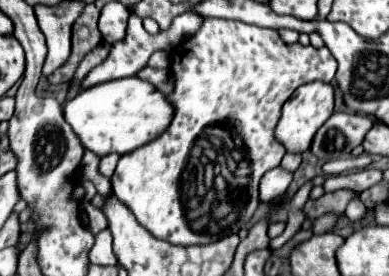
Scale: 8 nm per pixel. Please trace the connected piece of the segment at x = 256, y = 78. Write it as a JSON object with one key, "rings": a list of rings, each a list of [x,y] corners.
{"rings":[[[209,17],[205,19],[203,27],[191,35],[189,39],[185,39],[183,43],[179,43],[173,51],[171,51],[171,73],[173,73],[173,79],[175,79],[175,91],[167,97],[171,99],[173,107],[175,107],[175,119],[171,123],[171,127],[159,135],[157,139],[153,139],[151,143],[127,153],[127,155],[121,155],[119,163],[117,163],[117,169],[111,177],[111,185],[113,185],[113,193],[117,195],[119,201],[123,201],[131,213],[135,215],[135,219],[139,221],[139,225],[143,229],[147,229],[155,239],[161,239],[161,241],[167,241],[167,243],[175,243],[175,245],[207,245],[207,243],[215,243],[227,235],[233,235],[237,233],[251,217],[253,213],[257,211],[257,205],[259,205],[259,179],[269,171],[269,169],[275,169],[283,155],[287,153],[283,149],[283,145],[279,145],[279,141],[275,141],[275,135],[273,135],[273,129],[275,129],[275,123],[279,119],[279,111],[281,111],[281,105],[291,97],[291,93],[299,87],[299,85],[305,85],[305,83],[311,83],[315,79],[319,81],[331,81],[335,77],[335,71],[337,71],[337,61],[335,57],[331,55],[331,51],[327,51],[327,47],[321,47],[321,49],[315,49],[313,45],[301,45],[301,43],[291,43],[287,45],[279,33],[275,29],[263,29],[263,27],[257,27],[257,25],[247,25],[247,23],[241,23],[241,21],[233,21],[233,19],[217,19],[217,17]]]}

